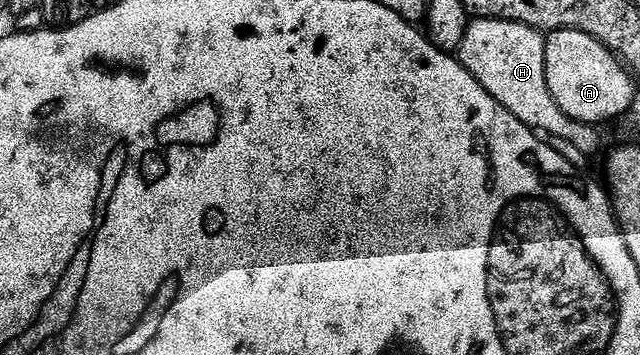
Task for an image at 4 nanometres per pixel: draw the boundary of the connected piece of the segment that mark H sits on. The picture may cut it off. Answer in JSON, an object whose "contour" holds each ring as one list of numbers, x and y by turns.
{"contour":[[473,19,460,43,458,59,464,69,526,127,545,137,557,136,584,156,596,156,604,148,604,136,600,133,603,131,597,125,571,120,556,105,546,86,545,39,545,33,518,22]]}

